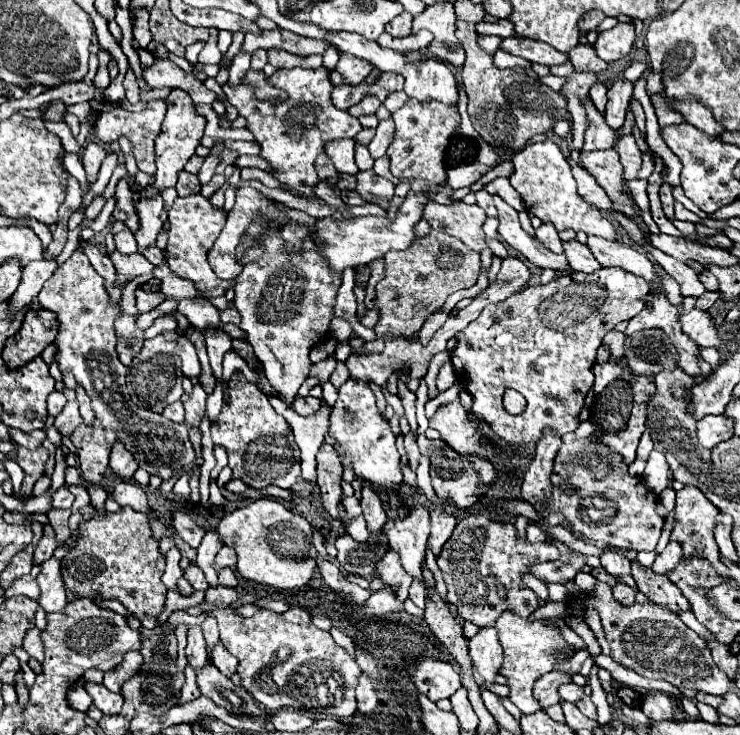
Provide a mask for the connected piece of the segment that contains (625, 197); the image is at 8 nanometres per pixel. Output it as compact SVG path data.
M591 151L581 153L583 167L597 179L597 183L605 189L609 199L613 201L615 209L621 209L627 217L633 217L635 221L641 221L641 211L633 199L631 193L625 191L625 177L621 177L621 159L617 157L617 151Z

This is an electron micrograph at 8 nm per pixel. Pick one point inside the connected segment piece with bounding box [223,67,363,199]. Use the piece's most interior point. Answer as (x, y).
(291, 134)

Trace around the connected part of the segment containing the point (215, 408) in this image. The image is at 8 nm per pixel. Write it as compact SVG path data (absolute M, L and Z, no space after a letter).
M217 382L213 393L208 396L206 401L206 409L211 422L219 415L223 405L223 387L221 383Z

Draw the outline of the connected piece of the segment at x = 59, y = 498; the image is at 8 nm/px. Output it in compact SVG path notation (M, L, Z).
M63 485L55 495L53 495L53 507L55 509L71 509L73 505L73 495L67 489L67 485Z

